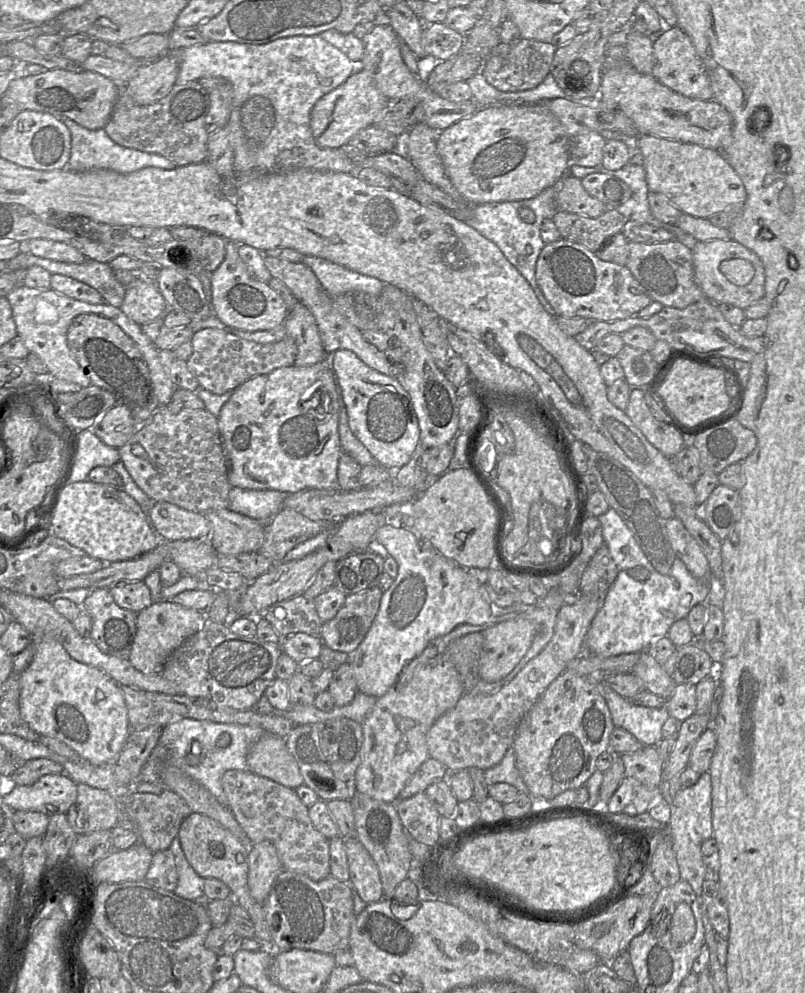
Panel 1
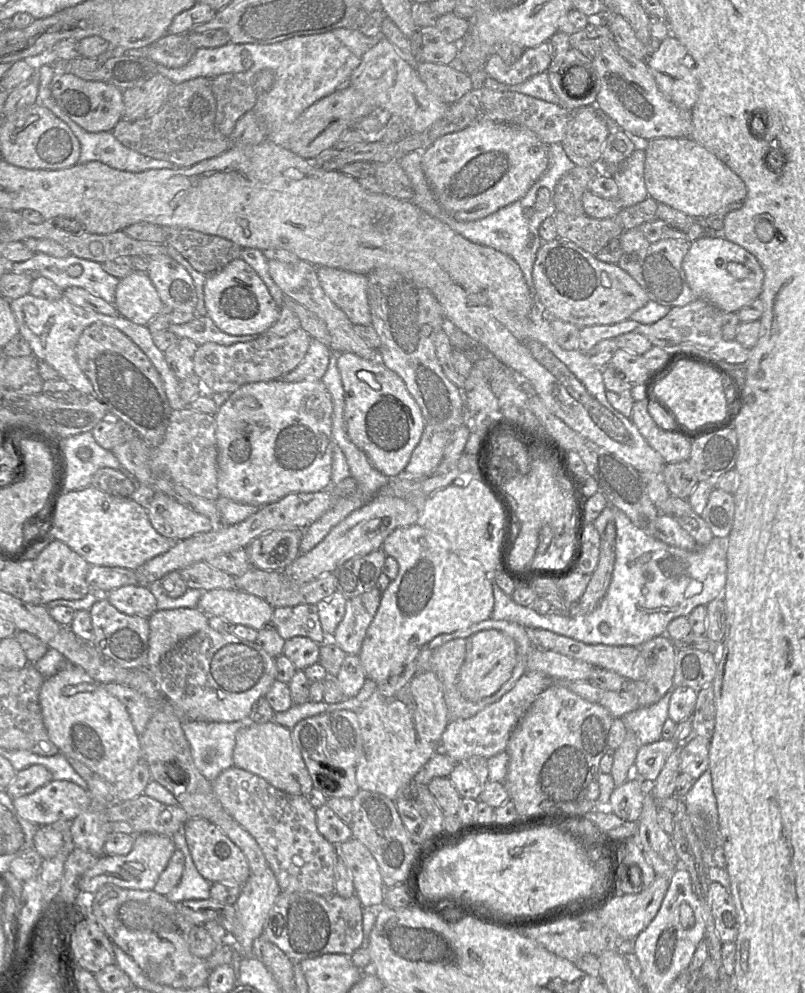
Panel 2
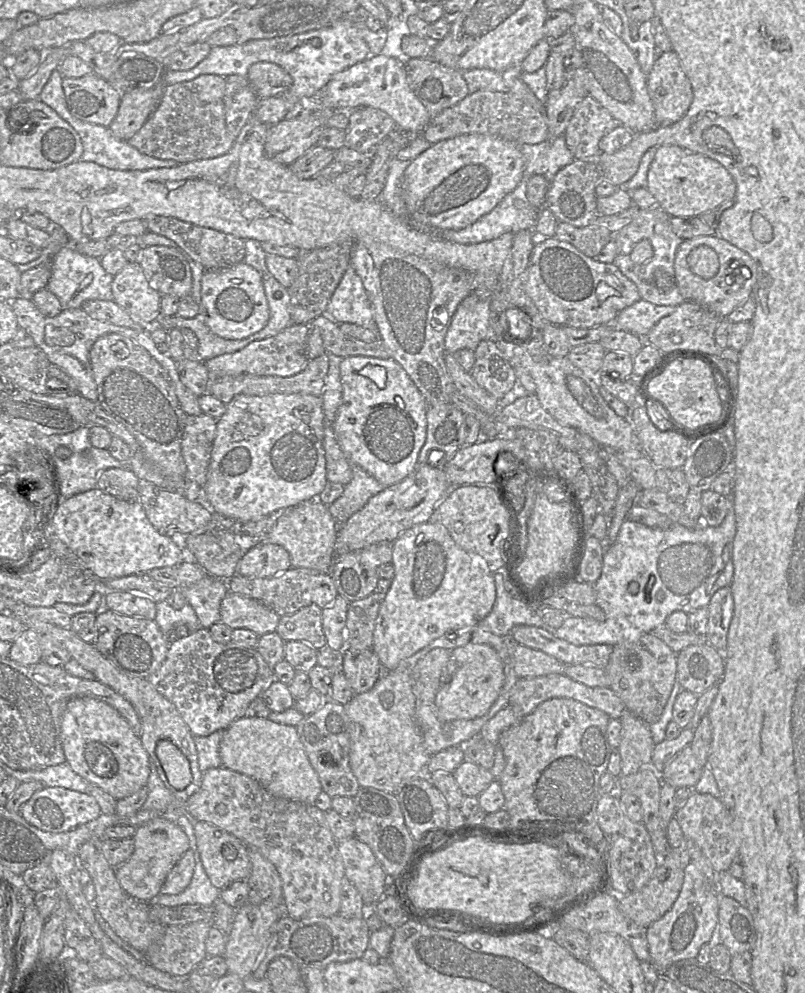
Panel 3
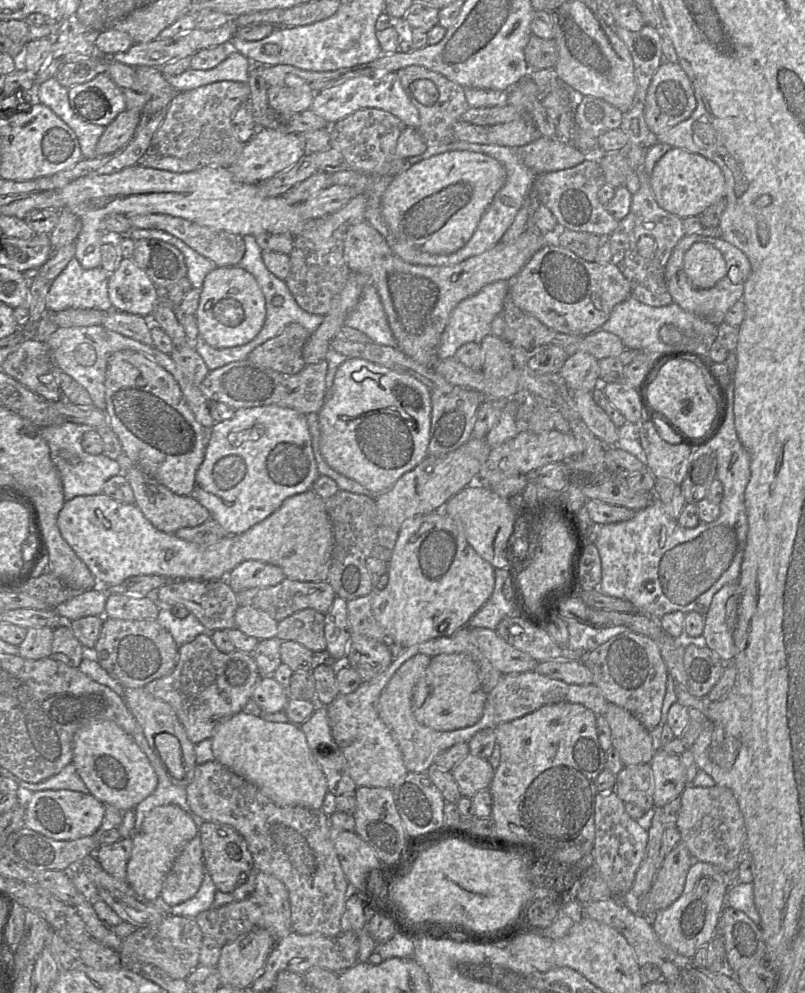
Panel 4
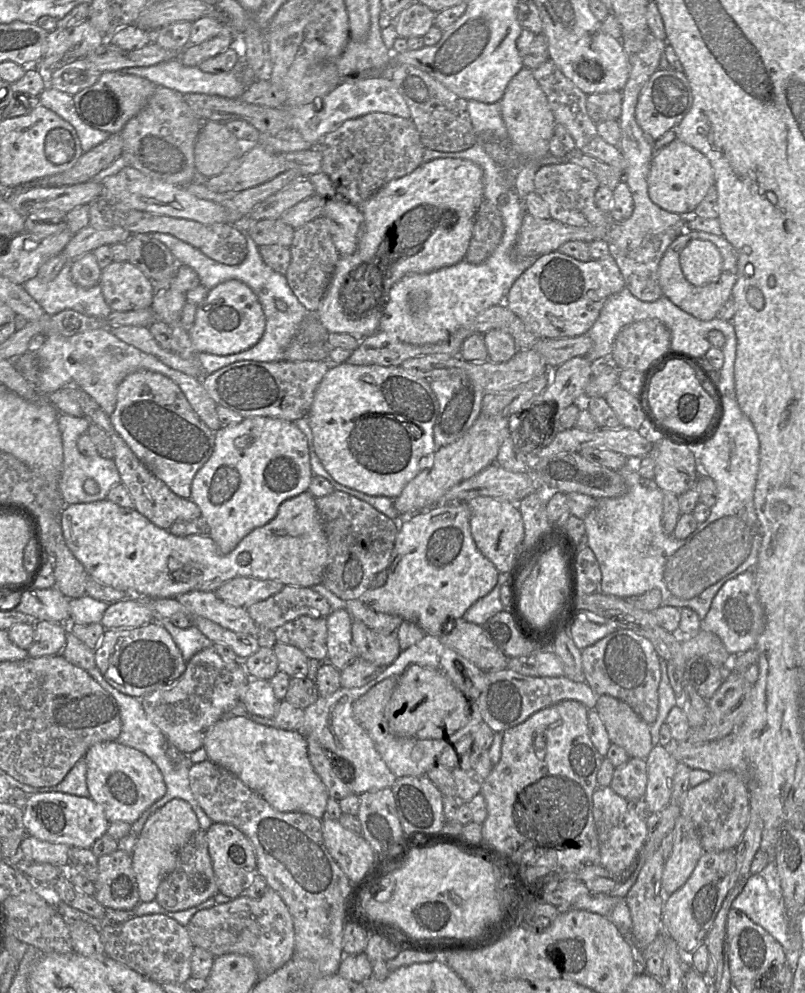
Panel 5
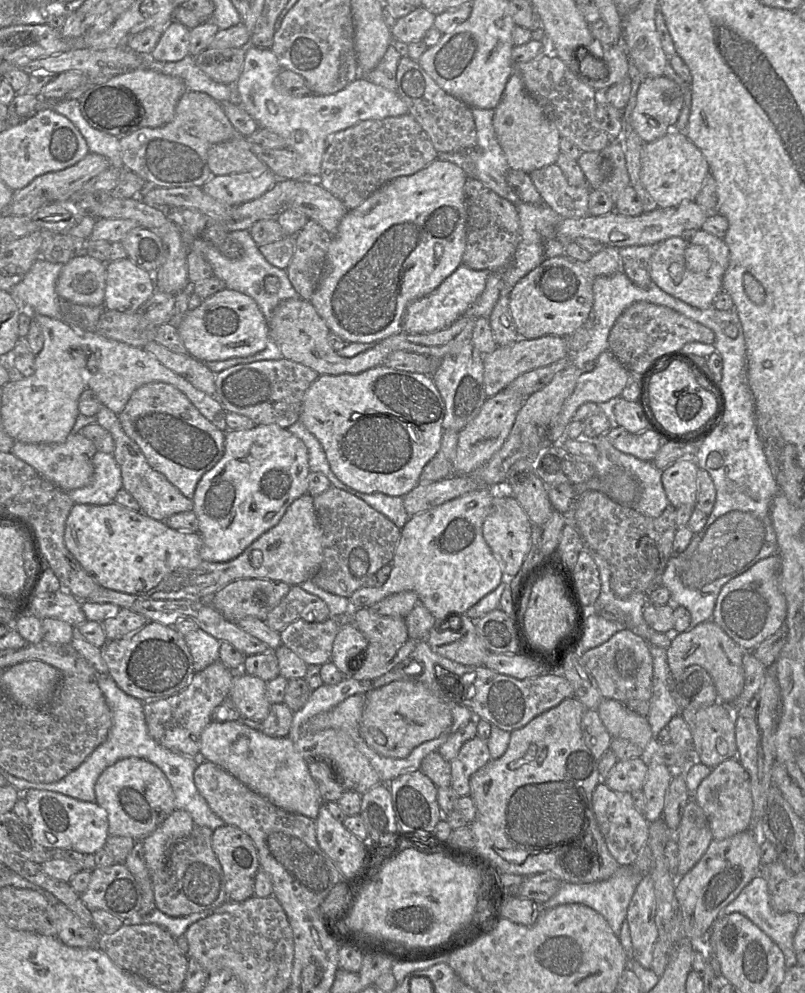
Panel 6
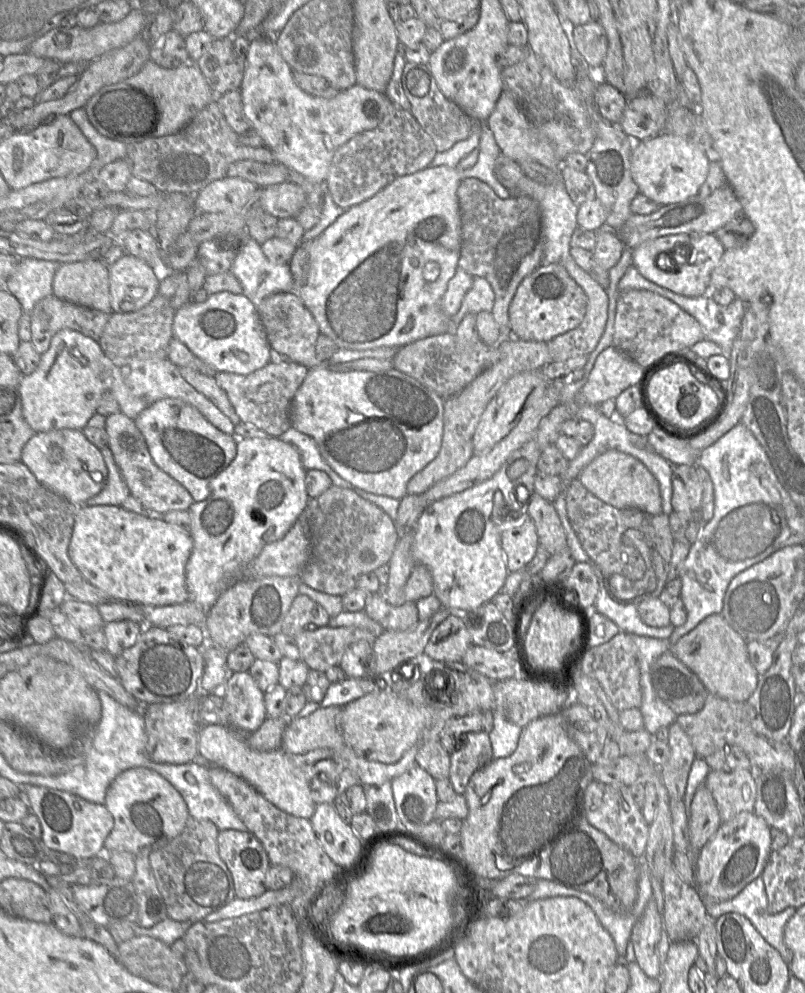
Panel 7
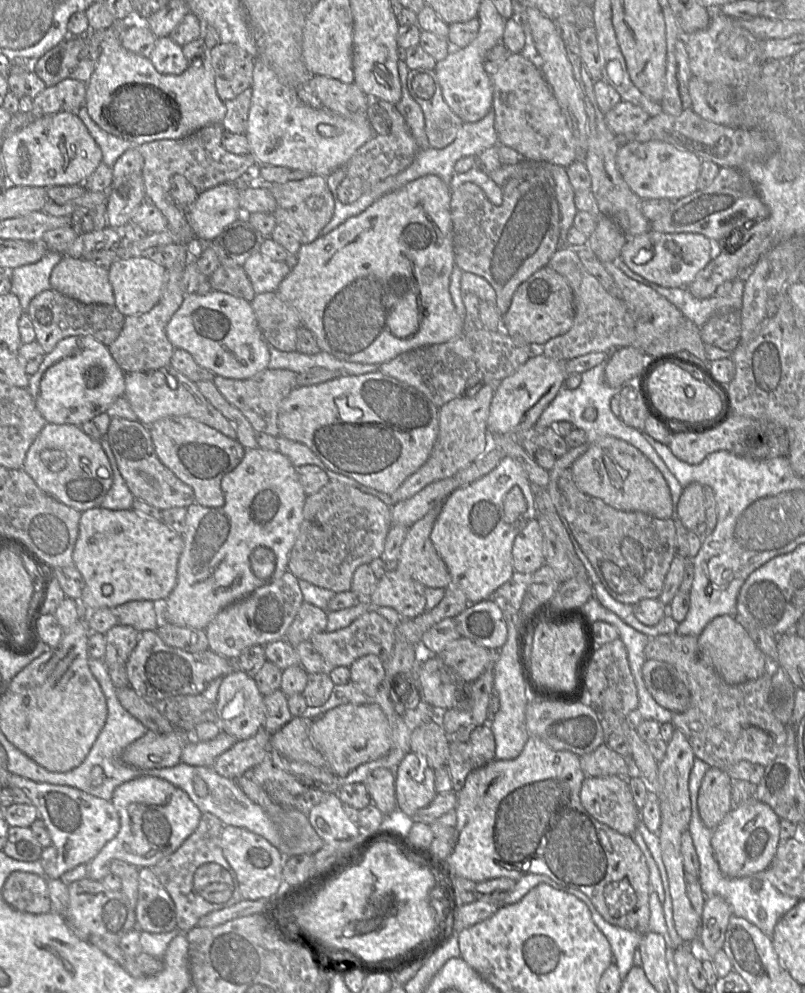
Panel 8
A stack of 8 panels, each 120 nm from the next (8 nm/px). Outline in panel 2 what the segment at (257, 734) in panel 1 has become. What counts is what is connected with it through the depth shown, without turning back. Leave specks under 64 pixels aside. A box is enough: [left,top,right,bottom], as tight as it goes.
[182,722,253,782]

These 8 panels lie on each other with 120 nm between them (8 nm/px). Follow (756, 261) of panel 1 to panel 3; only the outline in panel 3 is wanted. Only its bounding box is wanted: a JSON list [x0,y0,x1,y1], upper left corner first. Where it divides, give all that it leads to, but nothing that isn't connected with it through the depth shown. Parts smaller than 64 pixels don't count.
[674,234,757,318]

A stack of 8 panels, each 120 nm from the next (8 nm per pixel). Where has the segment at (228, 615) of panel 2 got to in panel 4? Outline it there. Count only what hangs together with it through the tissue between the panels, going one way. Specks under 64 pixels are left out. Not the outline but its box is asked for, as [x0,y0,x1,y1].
[235,606,278,640]

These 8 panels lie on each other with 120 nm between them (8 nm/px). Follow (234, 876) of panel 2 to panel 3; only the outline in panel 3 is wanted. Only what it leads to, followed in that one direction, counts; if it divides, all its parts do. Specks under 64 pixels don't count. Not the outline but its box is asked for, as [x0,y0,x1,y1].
[193,821,251,890]

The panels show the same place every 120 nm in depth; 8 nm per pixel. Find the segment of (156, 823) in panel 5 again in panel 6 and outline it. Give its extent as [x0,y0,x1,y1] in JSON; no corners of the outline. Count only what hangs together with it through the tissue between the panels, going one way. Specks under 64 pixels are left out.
[144,809,195,881]

